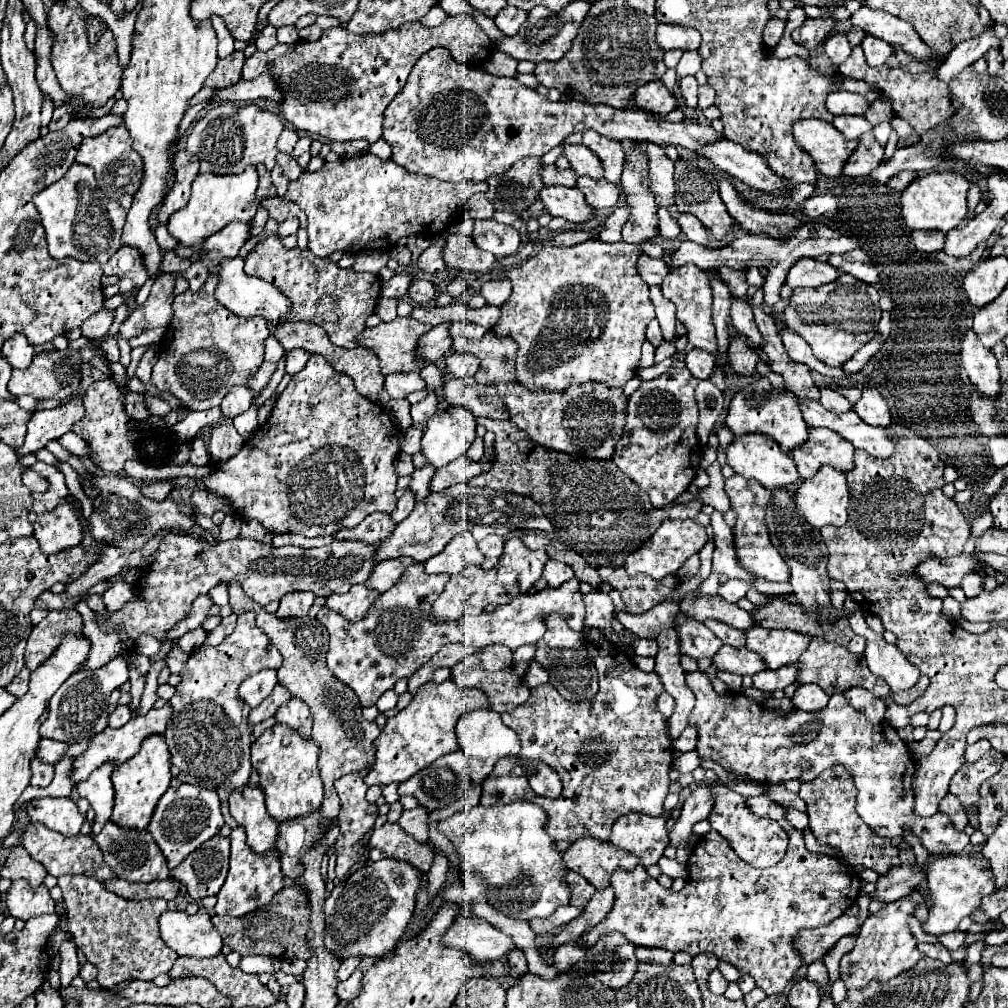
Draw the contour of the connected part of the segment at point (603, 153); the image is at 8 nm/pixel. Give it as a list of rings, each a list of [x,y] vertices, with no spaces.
[[[594,129],[584,131],[584,145],[598,155],[604,167],[604,179],[610,183],[618,183],[624,167],[624,149],[620,141],[606,139],[604,135],[598,135]]]

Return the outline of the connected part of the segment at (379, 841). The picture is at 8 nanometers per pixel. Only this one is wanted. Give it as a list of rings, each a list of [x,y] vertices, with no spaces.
[[[384,823],[382,827],[374,829],[370,835],[370,845],[382,849],[386,853],[386,857],[404,859],[404,861],[412,863],[426,875],[434,861],[434,851],[428,845],[416,843],[410,835],[406,835],[398,827],[398,823]]]

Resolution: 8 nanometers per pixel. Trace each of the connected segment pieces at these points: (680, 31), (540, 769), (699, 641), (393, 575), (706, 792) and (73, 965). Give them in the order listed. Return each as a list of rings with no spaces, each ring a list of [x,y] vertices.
[[[660,23],[656,29],[656,43],[662,51],[670,51],[670,49],[694,51],[700,47],[700,35],[692,27]]]
[[[528,761],[528,777],[530,775],[532,775],[530,787],[534,789],[536,795],[542,795],[548,799],[554,799],[560,795],[562,783],[552,767],[548,767],[542,761]]]
[[[682,613],[674,621],[674,629],[680,635],[682,653],[684,655],[690,655],[694,659],[712,657],[722,647],[722,643],[714,635],[710,635],[710,631],[700,621],[682,617]]]
[[[406,557],[386,559],[386,561],[378,563],[378,567],[374,569],[374,573],[370,575],[370,579],[364,585],[370,589],[376,589],[378,593],[386,593],[410,565],[414,565],[414,561],[406,559]]]
[[[698,785],[684,799],[680,817],[674,825],[674,831],[670,833],[670,845],[678,847],[680,843],[684,843],[688,847],[688,835],[694,823],[704,821],[706,815],[710,815],[710,789],[708,785]]]
[[[64,941],[62,947],[60,947],[60,953],[62,953],[62,965],[60,965],[60,985],[62,987],[70,987],[72,979],[78,975],[80,971],[80,963],[78,963],[78,957],[76,957],[76,945],[74,941]]]

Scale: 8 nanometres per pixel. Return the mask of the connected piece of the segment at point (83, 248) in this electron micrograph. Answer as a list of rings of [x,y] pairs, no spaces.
[[[74,163],[60,181],[40,191],[34,197],[34,203],[46,233],[48,251],[54,259],[74,257],[78,261],[106,263],[106,259],[122,247],[120,235],[126,211],[116,199],[106,199],[106,195],[98,191],[92,167]]]

